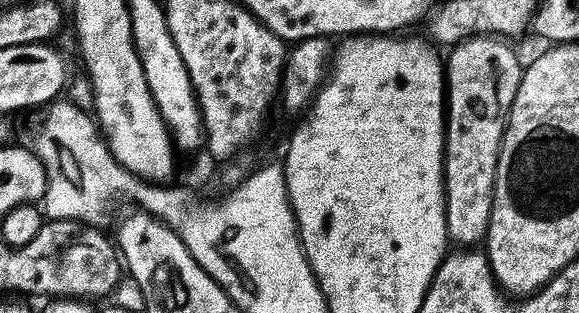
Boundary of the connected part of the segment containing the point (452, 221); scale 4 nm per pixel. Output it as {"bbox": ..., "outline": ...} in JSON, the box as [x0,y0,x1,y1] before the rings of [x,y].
{"bbox":[443,36,524,248],"outline":[[[480,36],[466,38],[450,51],[451,59],[445,62],[445,98],[449,103],[449,117],[445,122],[445,157],[443,160],[443,177],[445,179],[445,201],[447,203],[447,236],[452,243],[460,242],[460,247],[471,248],[474,242],[482,243],[487,237],[487,225],[491,219],[491,193],[495,187],[495,173],[497,172],[497,156],[499,145],[503,139],[503,129],[507,126],[507,114],[511,111],[513,100],[517,96],[517,88],[523,79],[524,67],[519,66],[519,58],[510,50],[508,43],[498,36]]]}

